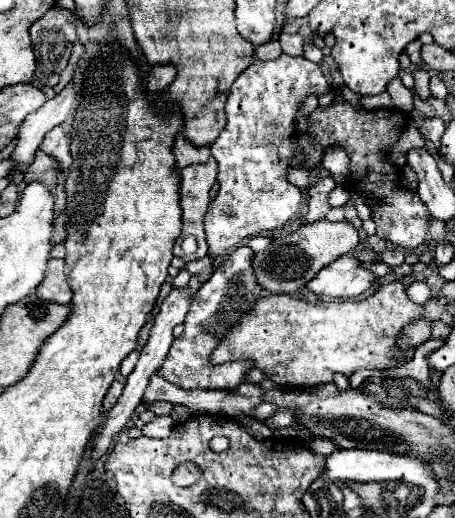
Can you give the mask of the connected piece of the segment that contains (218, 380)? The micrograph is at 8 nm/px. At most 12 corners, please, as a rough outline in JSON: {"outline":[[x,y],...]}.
{"outline":[[236,248],[192,300],[160,368],[192,390],[238,388],[254,362],[212,364],[254,308],[254,250]]}

